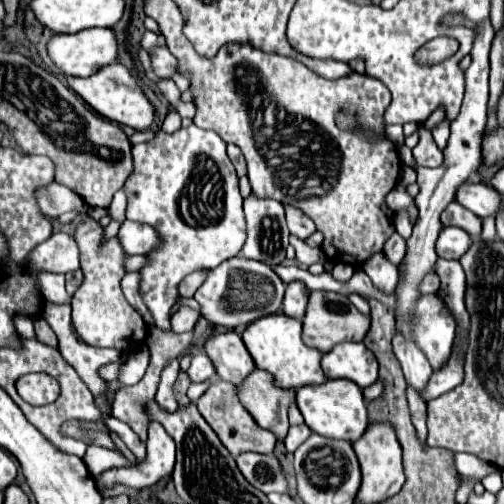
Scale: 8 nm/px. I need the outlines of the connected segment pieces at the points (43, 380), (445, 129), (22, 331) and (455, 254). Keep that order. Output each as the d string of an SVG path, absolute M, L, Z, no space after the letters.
M27 374L17 380L17 392L25 402L33 406L43 406L57 400L59 384L47 374Z
M443 120L439 126L433 128L433 138L435 138L439 150L445 150L447 138L449 138L449 120Z
M17 316L14 320L15 328L17 333L26 338L32 339L36 337L33 320L26 316Z
M443 228L435 242L437 254L447 260L459 260L465 254L465 250L469 250L469 246L471 238L461 228Z

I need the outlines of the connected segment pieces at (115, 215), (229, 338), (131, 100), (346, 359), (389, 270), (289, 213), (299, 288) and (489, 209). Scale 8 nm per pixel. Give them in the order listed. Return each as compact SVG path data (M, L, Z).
M119 190L113 196L113 202L109 206L109 216L111 216L111 220L117 220L119 224L125 220L125 194L123 194L123 190Z
M233 330L209 336L205 340L205 352L211 358L217 376L235 386L243 382L243 378L247 378L255 368L255 362L247 352L241 336Z
M109 64L109 66L101 66L95 74L87 76L87 78L75 78L75 76L67 76L67 84L71 90L75 90L97 114L101 114L103 118L135 128L135 130L147 130L153 122L153 106L151 102L145 98L143 90L137 86L137 80L131 76L131 72L123 66L123 64Z
M343 342L323 354L321 368L327 378L347 378L359 388L377 382L377 358L363 342Z
M377 252L365 266L363 266L369 274L369 278L373 280L373 286L377 290L381 290L383 294L391 294L399 282L399 270L397 266L389 264L389 260Z
M289 204L285 206L285 218L287 218L289 232L301 240L305 240L307 236L311 236L315 232L315 224L311 222L311 218L295 206L289 206Z
M289 282L287 290L285 290L285 302L283 302L281 310L285 314L289 314L289 318L301 320L303 314L305 314L307 298L309 298L309 288L303 282Z
M463 182L457 192L455 192L455 202L477 214L479 218L487 218L489 214L497 214L503 210L503 202L497 190L493 190L487 184L473 184L473 182Z

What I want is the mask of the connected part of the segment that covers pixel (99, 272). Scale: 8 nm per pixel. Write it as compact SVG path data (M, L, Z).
M95 220L81 222L75 230L75 242L81 250L81 270L83 270L85 282L73 294L73 302L71 302L73 324L77 332L83 336L83 340L91 346L131 352L145 340L147 326L143 318L135 312L135 308L125 300L119 286L121 278L125 276L123 258L127 254L121 250L121 244L117 242L117 238L111 238L103 246L99 246L101 238L103 238L103 228Z

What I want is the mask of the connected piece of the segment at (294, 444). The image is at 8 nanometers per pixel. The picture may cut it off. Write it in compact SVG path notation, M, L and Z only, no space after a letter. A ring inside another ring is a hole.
M301 424L301 426L291 426L291 428L289 428L289 434L287 434L287 438L285 438L285 448L287 448L289 452L295 452L309 436L311 436L311 430L309 430L305 424Z

